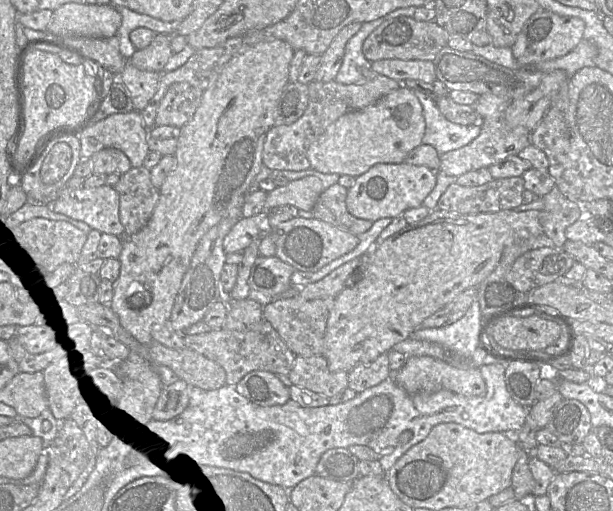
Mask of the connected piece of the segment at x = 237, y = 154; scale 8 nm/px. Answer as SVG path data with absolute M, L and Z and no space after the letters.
M280 39L262 41L237 53L226 63L219 74L213 79L209 87L203 92L201 103L193 118L176 132L177 149L174 155L176 158L176 165L168 174L159 189L159 200L148 223L139 232L130 236L124 236L122 239L122 250L118 257L118 260L120 261L120 274L113 282L113 297L109 304L109 307L117 314L122 327L140 343L150 344L153 341L152 331L157 326L168 325L183 277L191 263L191 259L200 239L210 228L228 217L233 208L242 209L248 193L258 188L258 184L255 183L255 177L263 166L262 153L264 142L267 133L275 125L277 107L282 92L289 82L289 66L293 54L293 48L287 42Z

